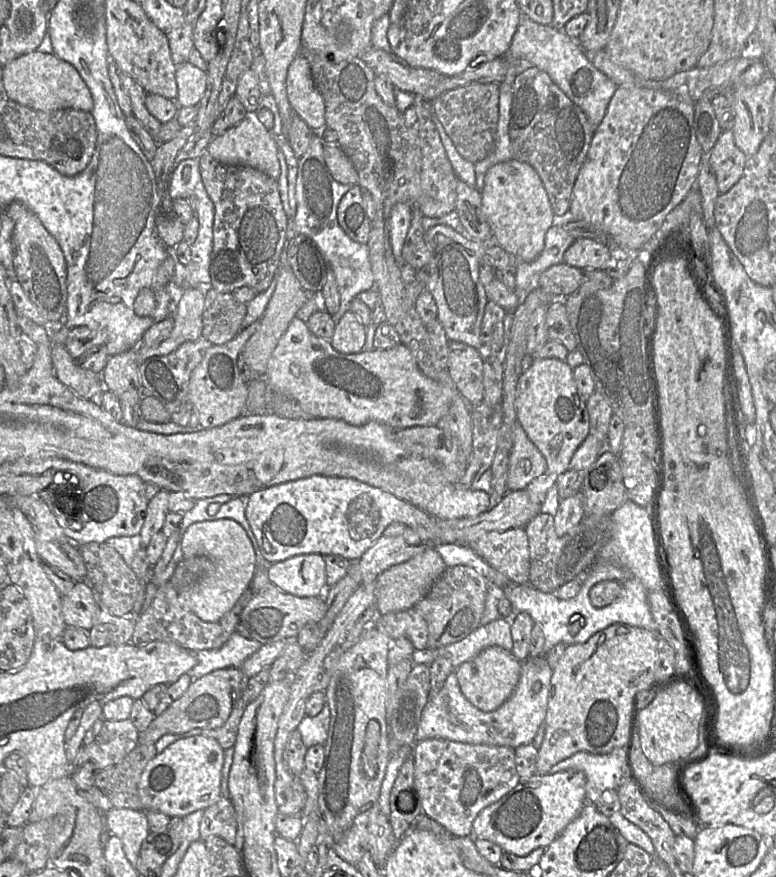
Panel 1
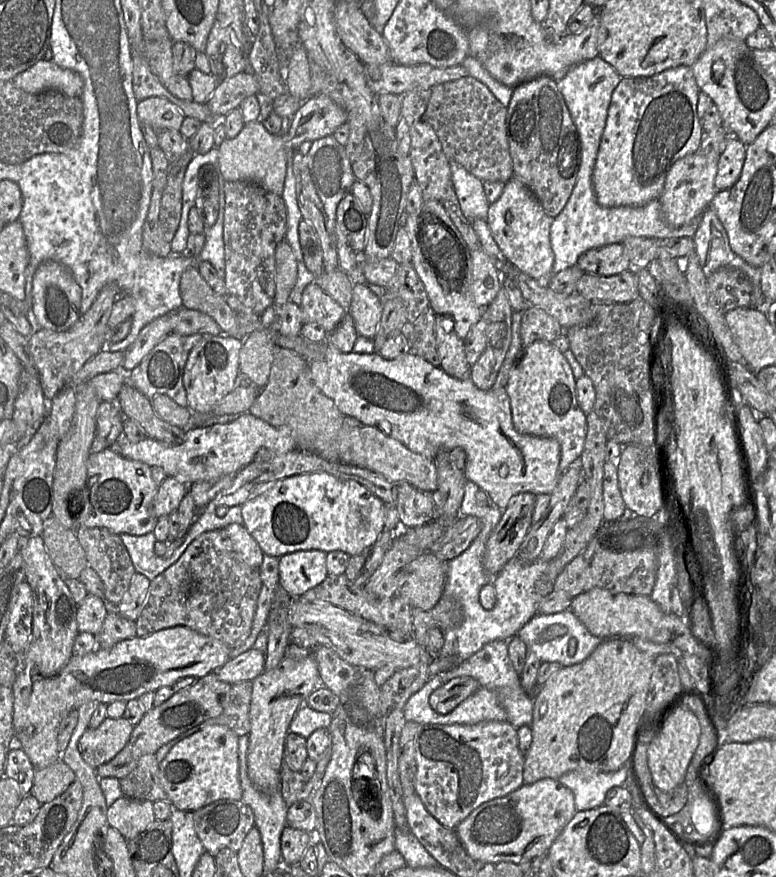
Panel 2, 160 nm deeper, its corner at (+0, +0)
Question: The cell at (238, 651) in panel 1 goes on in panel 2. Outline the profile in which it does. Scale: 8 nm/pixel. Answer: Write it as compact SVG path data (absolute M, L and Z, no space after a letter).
M265 553L263 555L262 565L259 568L262 586L257 600L251 632L240 647L231 650L230 659L234 659L252 649L258 635L266 629L272 603L279 591L279 559Z

